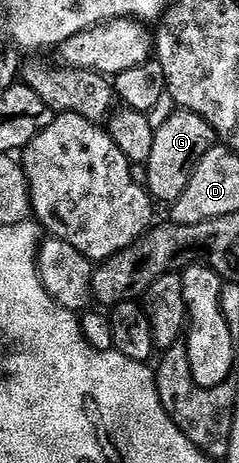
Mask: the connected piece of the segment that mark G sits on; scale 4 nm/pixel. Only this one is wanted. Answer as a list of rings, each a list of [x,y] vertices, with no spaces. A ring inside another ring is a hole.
[[[175,109],[165,125],[155,129],[153,149],[145,164],[145,186],[152,200],[159,205],[176,203],[181,193],[185,193],[185,185],[189,185],[189,177],[197,161],[201,161],[201,157],[205,157],[205,153],[209,153],[209,149],[216,146],[216,143],[217,136],[213,125],[209,125],[205,117],[192,111]]]

